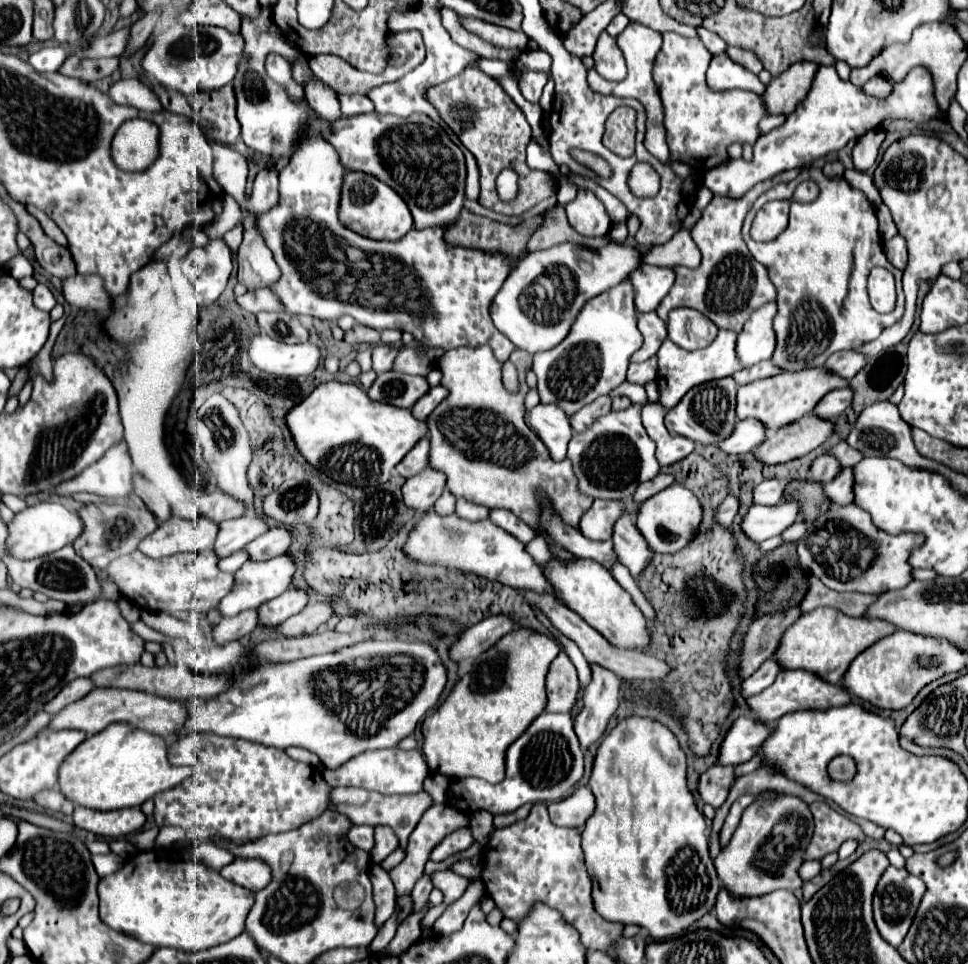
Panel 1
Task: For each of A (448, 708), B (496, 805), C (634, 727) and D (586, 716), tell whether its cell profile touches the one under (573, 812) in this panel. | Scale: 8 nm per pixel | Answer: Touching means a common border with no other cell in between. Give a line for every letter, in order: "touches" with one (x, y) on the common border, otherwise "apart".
A: apart
B: touches (562, 798)
C: touches (594, 806)
D: apart

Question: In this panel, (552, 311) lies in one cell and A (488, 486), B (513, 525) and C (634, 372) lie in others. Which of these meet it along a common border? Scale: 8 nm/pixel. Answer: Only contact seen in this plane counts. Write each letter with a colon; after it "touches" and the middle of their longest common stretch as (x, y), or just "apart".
A: touches (524, 351)
B: apart
C: apart

